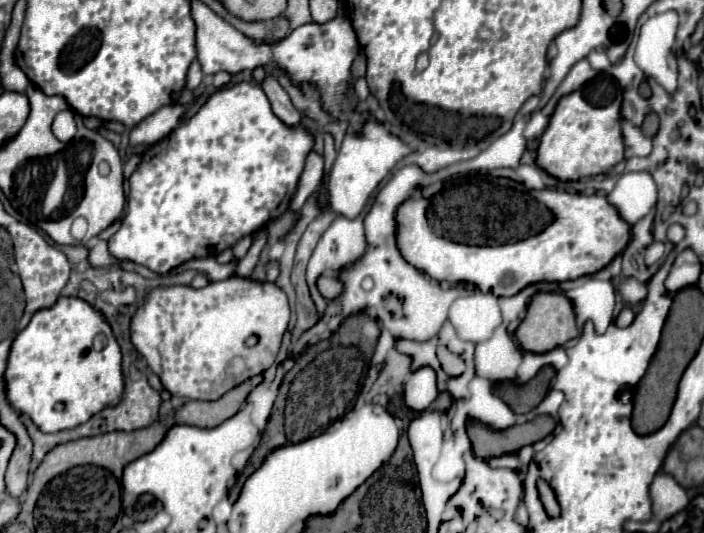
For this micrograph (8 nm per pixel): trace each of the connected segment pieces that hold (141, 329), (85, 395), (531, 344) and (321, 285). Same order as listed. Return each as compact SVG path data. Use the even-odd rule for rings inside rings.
M230 276L220 282L210 282L198 290L192 286L160 286L150 290L144 304L132 316L130 334L136 350L144 356L150 370L158 374L162 386L172 396L190 400L218 400L224 392L242 384L246 378L262 374L274 364L288 320L288 298L276 284ZM252 334L258 336L258 344L248 348L244 342Z
M62 296L52 308L36 312L30 324L14 338L4 384L12 408L30 416L42 432L76 428L100 410L120 402L124 380L118 342L102 314L88 302Z
M552 292L536 294L532 298L532 302L528 304L526 318L520 322L520 326L516 328L514 336L520 342L524 352L534 352L534 354L544 354L544 352L548 352L548 350L552 350L556 346L566 344L568 340L578 336L572 302L562 294L552 294Z
M328 270L328 272L322 272L316 280L316 286L320 290L320 294L326 298L326 300L334 300L340 292L342 292L342 284L340 284L340 278L336 272Z

